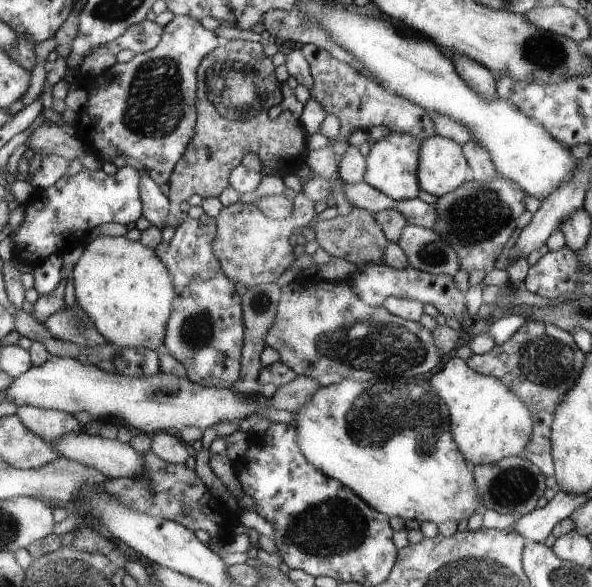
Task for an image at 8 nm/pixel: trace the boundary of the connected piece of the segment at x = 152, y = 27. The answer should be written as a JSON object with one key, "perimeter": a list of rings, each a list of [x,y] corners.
{"perimeter":[[[142,20],[140,23],[131,25],[123,34],[114,41],[98,44],[87,49],[85,57],[92,55],[98,47],[105,46],[106,49],[116,56],[123,49],[130,49],[136,54],[150,51],[161,40],[164,28],[157,22]]]}

